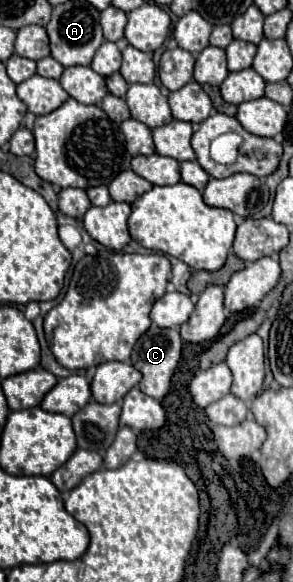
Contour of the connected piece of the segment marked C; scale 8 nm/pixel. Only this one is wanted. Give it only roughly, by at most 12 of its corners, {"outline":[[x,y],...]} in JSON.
{"outline":[[151,325],[131,363],[145,395],[161,401],[181,359],[177,329]]}

